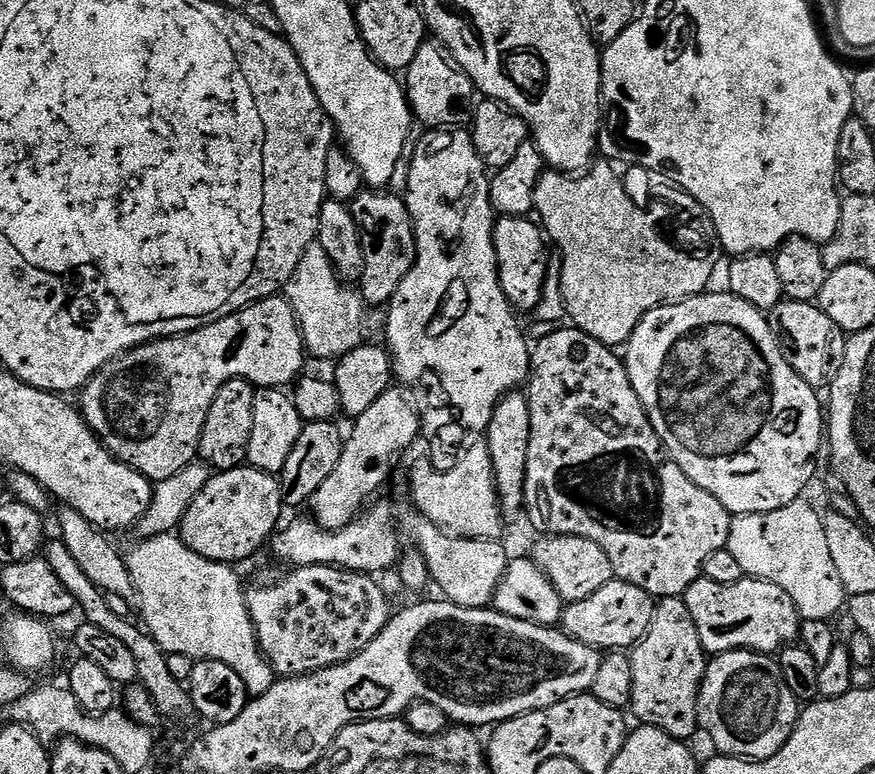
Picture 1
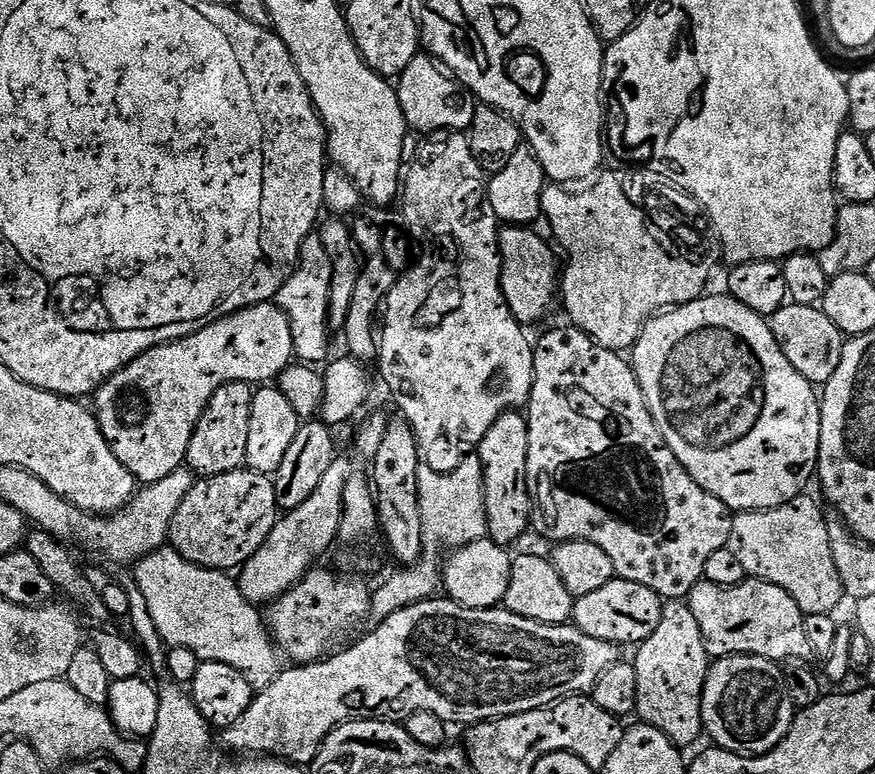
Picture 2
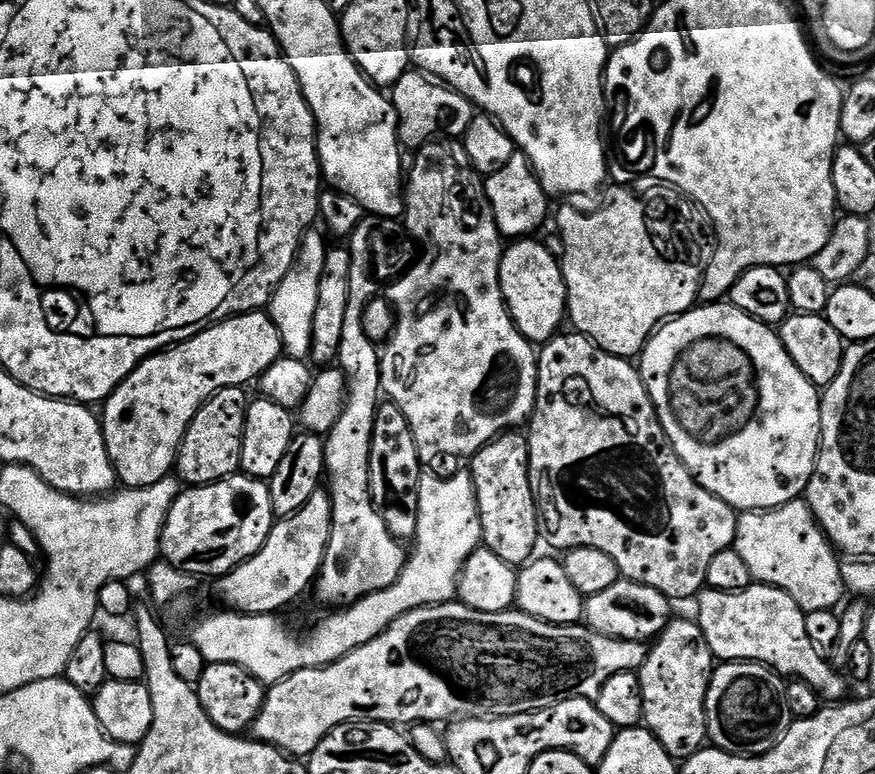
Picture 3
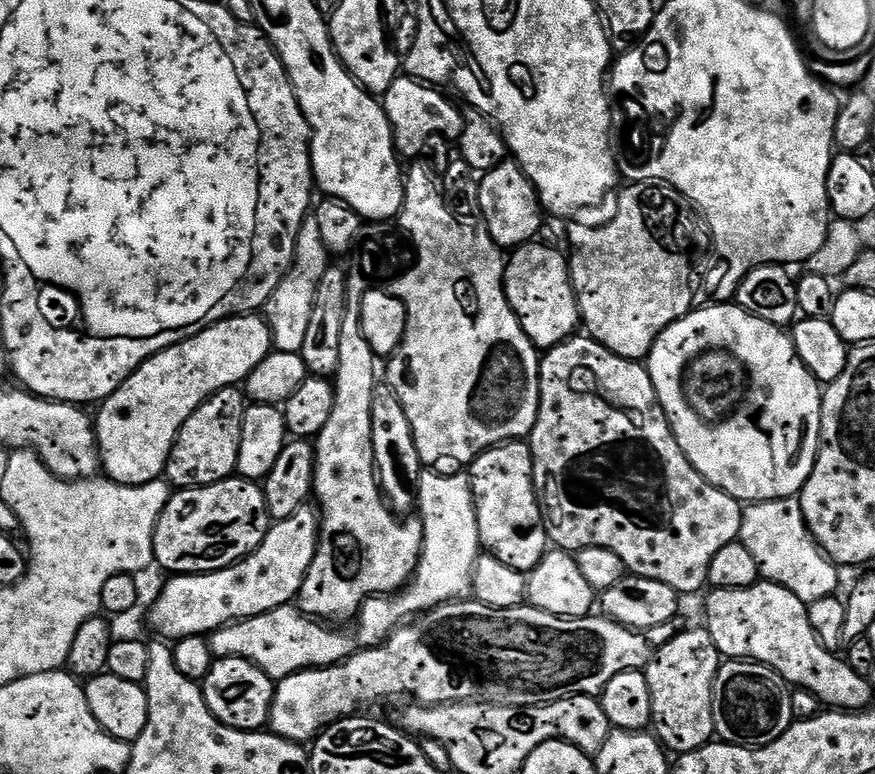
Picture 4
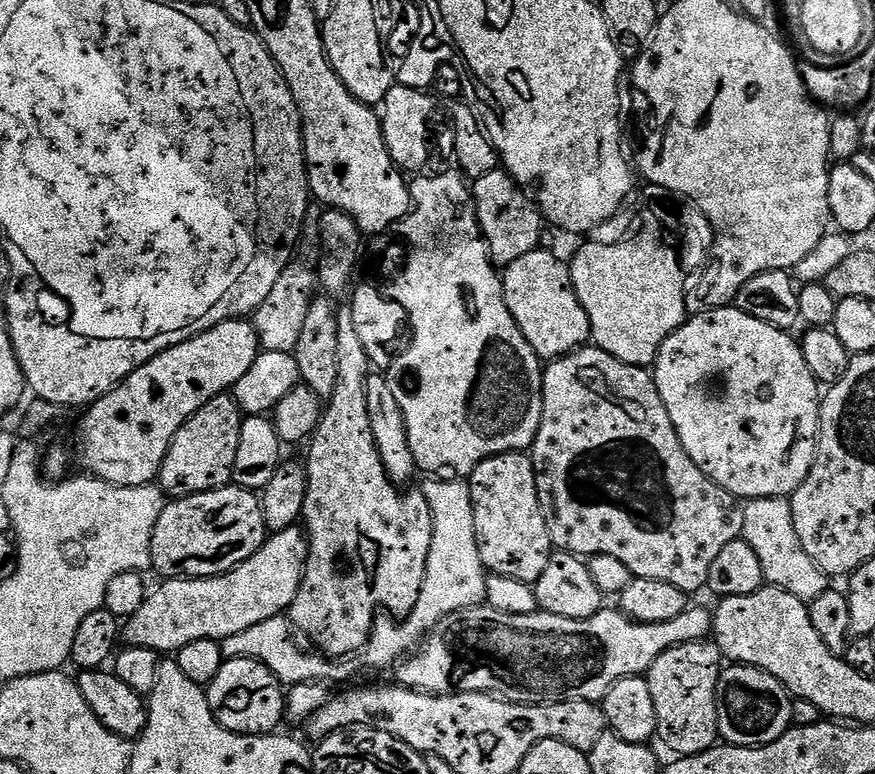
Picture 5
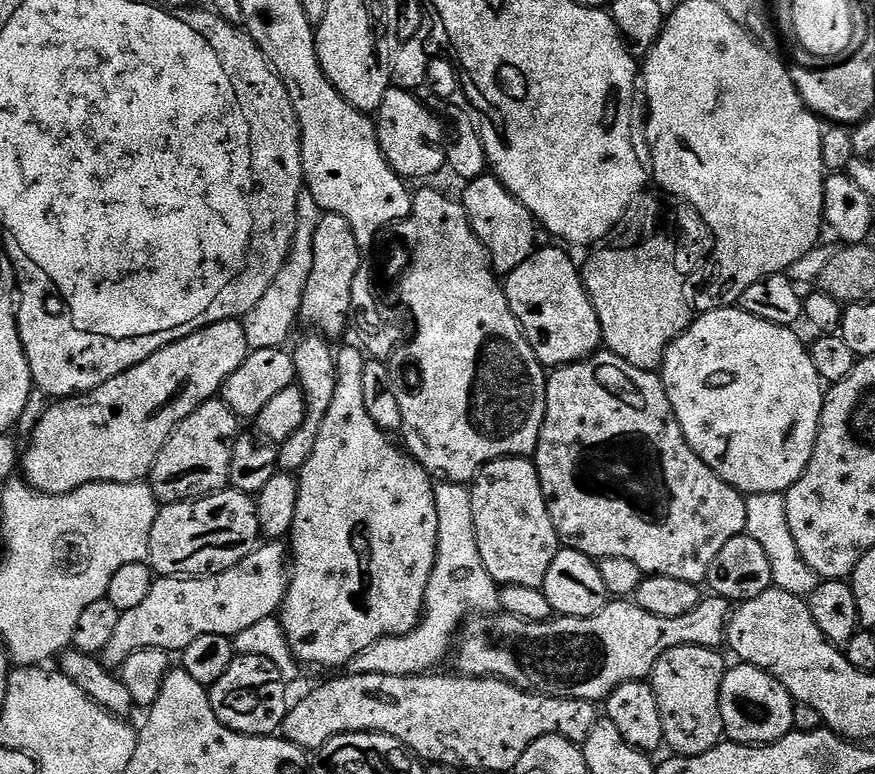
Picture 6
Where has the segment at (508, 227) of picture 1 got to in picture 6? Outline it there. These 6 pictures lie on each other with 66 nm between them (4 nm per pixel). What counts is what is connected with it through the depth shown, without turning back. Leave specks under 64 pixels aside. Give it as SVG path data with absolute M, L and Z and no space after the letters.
M537 247L522 266L507 273L502 284L510 310L524 331L524 337L548 370L561 368L564 364L577 364L595 356L602 348L598 314L584 289L581 269L563 252L565 249L560 248Z

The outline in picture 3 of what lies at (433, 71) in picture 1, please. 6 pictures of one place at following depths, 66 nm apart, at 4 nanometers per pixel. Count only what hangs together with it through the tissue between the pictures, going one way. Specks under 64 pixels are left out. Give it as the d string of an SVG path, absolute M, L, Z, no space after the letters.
M409 70L406 74L402 74L402 78L398 78L398 82L390 89L390 99L400 127L400 142L405 149L423 149L425 145L441 135L439 132L443 128L445 137L463 137L464 131L470 126L474 115L472 103L456 89L440 82L436 83L431 84L422 73Z

